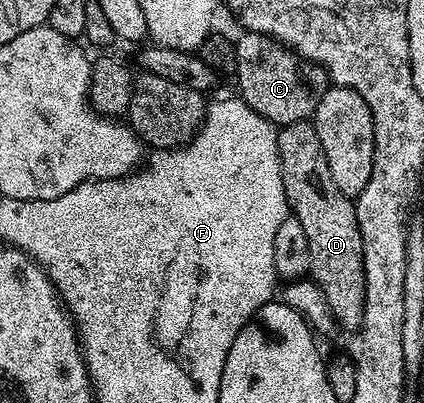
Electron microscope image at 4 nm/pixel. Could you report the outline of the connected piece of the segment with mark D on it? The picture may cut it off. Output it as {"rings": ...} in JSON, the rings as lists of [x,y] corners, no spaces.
{"rings":[[[310,120],[282,126],[278,130],[278,135],[279,180],[287,196],[290,212],[301,223],[301,227],[305,227],[305,236],[309,238],[310,280],[314,281],[317,287],[321,287],[336,326],[340,330],[342,328],[351,329],[351,331],[358,330],[363,324],[363,308],[365,307],[365,267],[363,266],[361,227],[357,227],[355,202],[338,189],[337,183],[333,183],[333,175],[329,172],[329,163],[321,147],[321,139],[317,139],[317,131]]]}

